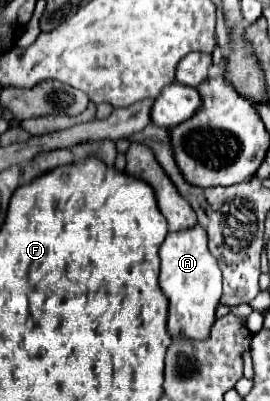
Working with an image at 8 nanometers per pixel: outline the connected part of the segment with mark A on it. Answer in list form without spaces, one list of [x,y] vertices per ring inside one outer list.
[[[194,227],[194,231],[168,235],[160,247],[160,259],[160,289],[168,299],[166,327],[170,337],[192,341],[208,339],[222,295],[222,275],[216,259],[208,251],[206,233],[200,227]]]

